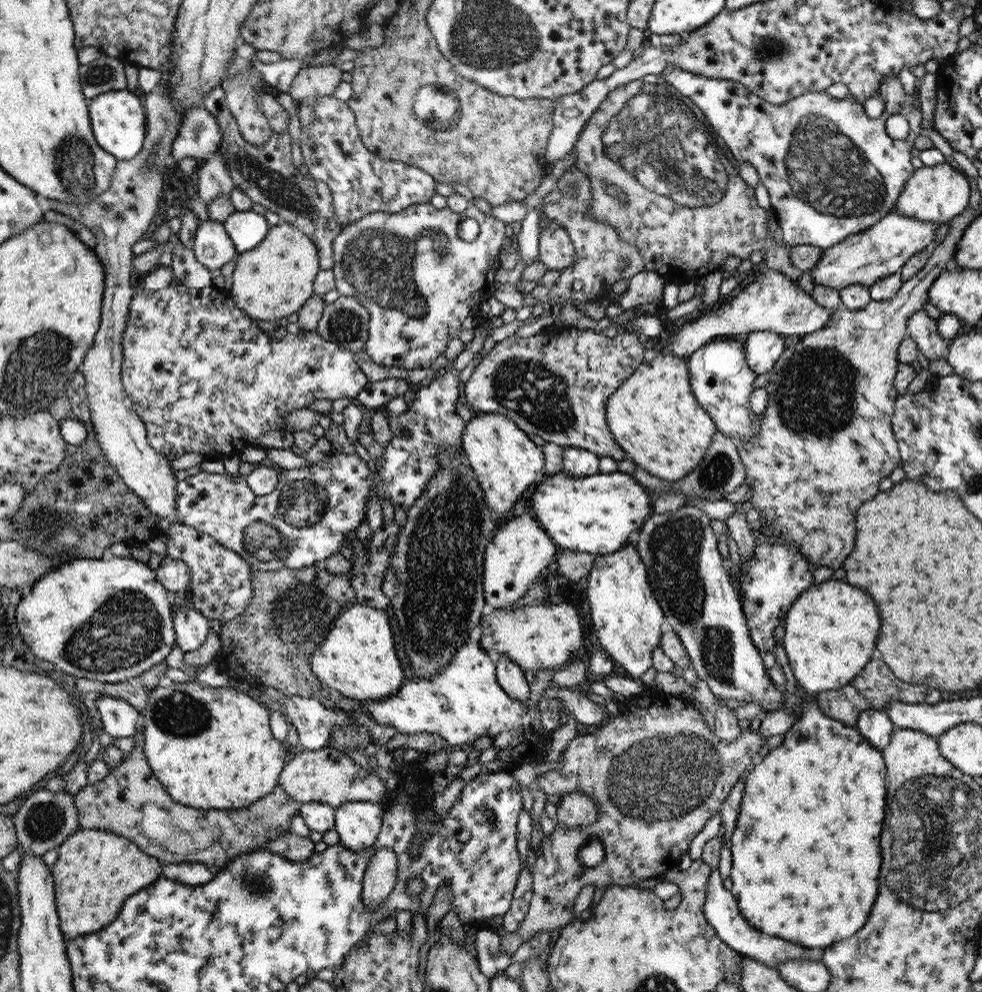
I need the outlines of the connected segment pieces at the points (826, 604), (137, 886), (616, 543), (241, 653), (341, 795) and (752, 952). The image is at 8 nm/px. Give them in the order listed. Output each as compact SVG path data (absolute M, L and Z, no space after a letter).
M826 580L821 583L814 582L800 593L786 612L780 635L781 645L788 657L788 664L792 668L797 686L815 694L825 690L836 690L852 682L868 664L876 646L878 632L880 632L880 616L872 598L846 582Z
M78 829L60 846L53 869L62 931L71 939L108 927L118 919L124 900L163 877L163 864L144 854L134 841L110 831Z
M558 472L554 476L543 476L527 496L527 507L530 507L536 515L536 519L542 523L546 533L554 543L561 548L586 552L588 554L612 554L630 543L630 536L643 528L645 520L653 513L653 502L650 493L644 485L626 474L618 472L594 473L590 476L570 478L566 472Z
M314 564L312 567L282 568L278 571L253 568L250 582L252 582L252 601L240 617L221 624L221 647L212 663L235 684L248 683L255 686L264 684L268 689L280 690L286 697L298 695L316 699L326 698L326 690L329 688L326 688L312 672L310 656L326 638L336 616L356 602L352 581L346 576L330 574L320 564Z
M324 748L318 751L294 751L289 764L281 775L282 788L300 804L308 802L320 802L328 804L334 809L342 807L345 803L380 803L388 793L386 782L381 780L377 774L371 774L363 768L354 764L346 754L334 748Z
M711 870L708 879L708 889L706 890L706 902L704 907L702 907L708 924L712 925L712 928L714 928L722 941L741 955L754 958L756 961L775 969L778 968L782 961L788 961L788 959L792 958L804 958L804 948L800 948L798 944L766 936L766 934L758 932L749 923L749 920L744 920L738 908L737 898L724 887L722 881L719 870Z

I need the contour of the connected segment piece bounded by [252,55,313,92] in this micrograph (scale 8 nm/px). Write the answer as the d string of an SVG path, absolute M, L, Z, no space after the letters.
M313 55L306 56L304 59L281 59L269 64L256 60L252 66L254 72L262 74L262 78L268 86L278 88L282 92L288 92L290 83L298 75L299 69L312 58Z

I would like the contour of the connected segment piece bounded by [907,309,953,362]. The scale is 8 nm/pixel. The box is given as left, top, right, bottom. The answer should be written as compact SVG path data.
M924 309L912 314L907 321L908 336L916 342L921 354L931 362L945 360L952 339L938 333L937 322L927 316Z

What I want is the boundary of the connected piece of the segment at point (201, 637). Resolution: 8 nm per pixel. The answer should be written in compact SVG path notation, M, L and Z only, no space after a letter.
M182 601L176 613L174 624L177 627L177 644L184 653L198 650L209 633L208 619L188 601Z

